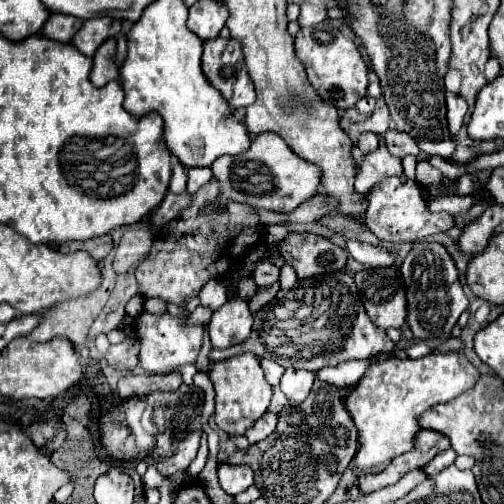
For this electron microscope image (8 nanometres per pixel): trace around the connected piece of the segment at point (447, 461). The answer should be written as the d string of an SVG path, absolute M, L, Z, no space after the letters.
M445 449L445 453L439 453L431 463L427 463L427 465L423 467L423 471L425 471L427 475L437 475L437 473L443 471L447 465L451 465L451 463L455 461L455 457L457 457L457 453L455 453L453 449Z

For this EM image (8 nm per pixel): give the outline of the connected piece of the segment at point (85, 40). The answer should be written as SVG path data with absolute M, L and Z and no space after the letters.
M97 17L97 19L89 19L83 23L81 31L73 37L73 45L87 57L93 57L93 51L97 51L97 47L109 39L109 37L117 37L121 33L121 21L111 19L111 17Z

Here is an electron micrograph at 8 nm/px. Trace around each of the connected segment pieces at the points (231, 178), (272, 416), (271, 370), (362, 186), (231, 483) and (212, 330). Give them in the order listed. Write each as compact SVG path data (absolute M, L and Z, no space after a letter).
M261 133L251 143L251 149L239 155L225 155L213 165L213 177L221 183L221 203L235 199L255 209L267 209L277 213L295 211L301 203L319 193L321 167L297 157L289 145L275 133Z
M265 413L249 431L247 431L247 439L249 443L259 443L261 439L269 437L277 427L277 413Z
M261 359L261 367L265 371L265 379L269 381L269 385L279 385L279 379L281 375L285 373L285 367L281 367L277 361L271 361L271 359Z
M381 137L381 147L367 155L361 163L361 171L355 177L355 191L365 195L373 183L379 183L385 175L403 175L401 159L389 155L385 141Z
M219 465L219 485L227 495L237 495L243 493L245 489L249 489L253 485L253 471L249 465L237 465L237 467L229 467L229 465Z
M241 297L229 299L221 309L211 315L207 325L209 339L215 349L227 349L231 345L243 343L253 325L253 313L247 307L247 301Z

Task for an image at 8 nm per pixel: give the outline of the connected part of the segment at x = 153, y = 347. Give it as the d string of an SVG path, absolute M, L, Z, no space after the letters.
M143 313L137 317L137 337L141 343L141 369L147 373L171 373L181 363L195 363L201 345L203 345L203 327L183 327L183 317L173 317L169 313L165 315L151 315Z

